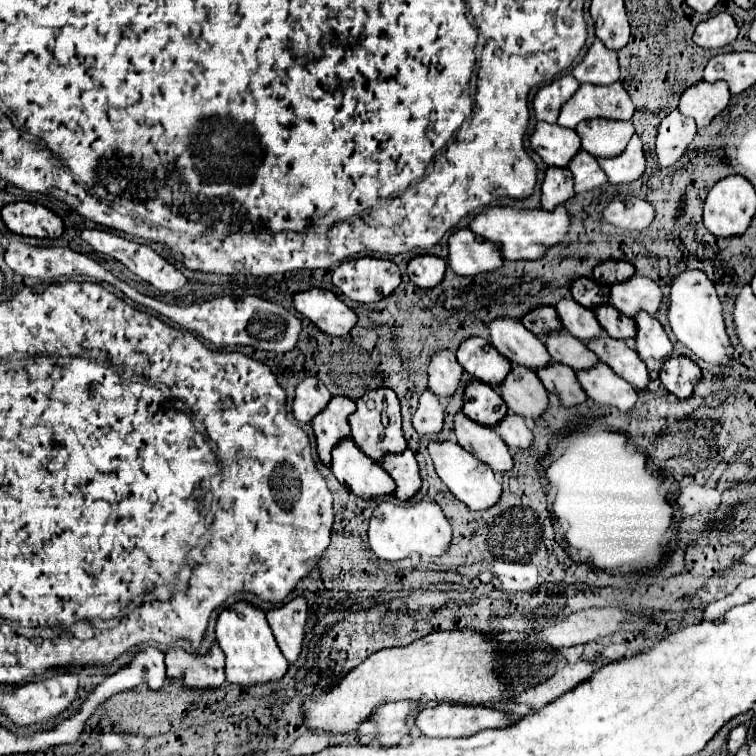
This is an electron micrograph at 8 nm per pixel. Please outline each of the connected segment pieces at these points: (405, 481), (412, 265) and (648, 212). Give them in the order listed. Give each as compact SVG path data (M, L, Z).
M410 449L400 455L388 455L388 459L382 463L382 469L396 481L396 497L400 501L408 501L420 491L422 479L418 473L416 457Z
M420 255L408 263L408 277L420 289L432 289L442 283L446 271L446 261L434 255Z
M638 197L614 199L604 209L604 221L628 229L628 231L644 231L654 221L654 207Z

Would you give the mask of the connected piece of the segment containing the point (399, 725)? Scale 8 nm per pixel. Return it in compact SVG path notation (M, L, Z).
M396 701L384 705L380 711L376 711L376 715L372 715L372 721L378 723L376 739L380 741L382 747L400 745L400 741L410 733L406 725L406 717L416 705L418 703L414 701Z

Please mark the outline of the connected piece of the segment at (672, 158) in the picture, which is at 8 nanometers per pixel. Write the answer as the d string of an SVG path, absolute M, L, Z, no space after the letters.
M672 111L658 129L656 137L656 155L660 167L670 167L676 163L682 153L688 149L696 135L694 119L684 117L680 111Z

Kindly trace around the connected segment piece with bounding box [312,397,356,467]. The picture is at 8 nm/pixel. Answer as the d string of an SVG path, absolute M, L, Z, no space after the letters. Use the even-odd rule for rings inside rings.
M332 397L328 407L312 421L316 433L316 449L320 461L330 467L332 449L346 437L350 437L348 417L356 411L356 403L348 397Z

